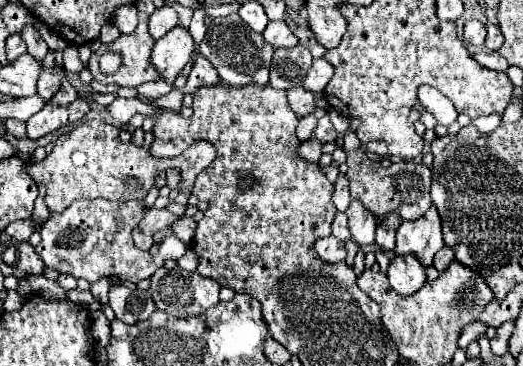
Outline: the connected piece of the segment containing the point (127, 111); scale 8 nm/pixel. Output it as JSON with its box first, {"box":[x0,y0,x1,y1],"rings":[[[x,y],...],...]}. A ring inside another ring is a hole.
{"box":[108,97,160,125],"rings":[[[118,97],[118,99],[114,99],[112,105],[108,105],[110,117],[112,117],[116,123],[120,123],[120,125],[126,125],[126,123],[130,121],[130,117],[136,115],[136,113],[154,115],[154,113],[158,113],[158,111],[160,111],[160,109],[156,109],[156,107],[148,105],[148,103],[144,103],[144,101],[138,99],[138,97],[134,97],[134,99]]]}

